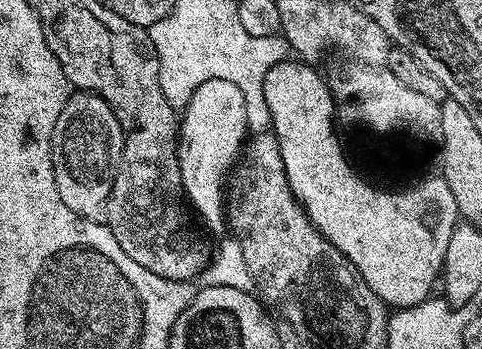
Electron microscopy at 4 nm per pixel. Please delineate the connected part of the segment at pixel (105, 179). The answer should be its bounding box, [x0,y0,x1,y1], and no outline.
[50,90,123,220]

